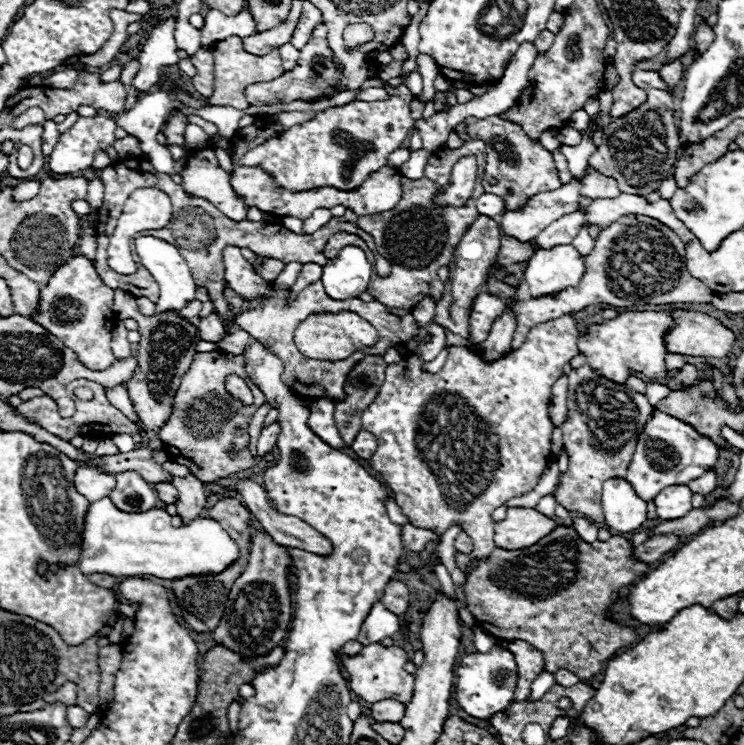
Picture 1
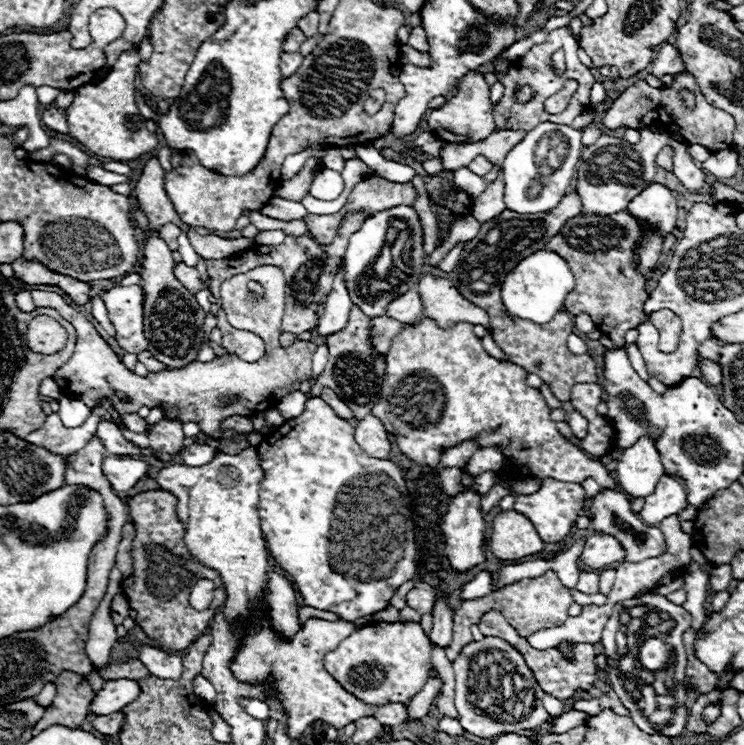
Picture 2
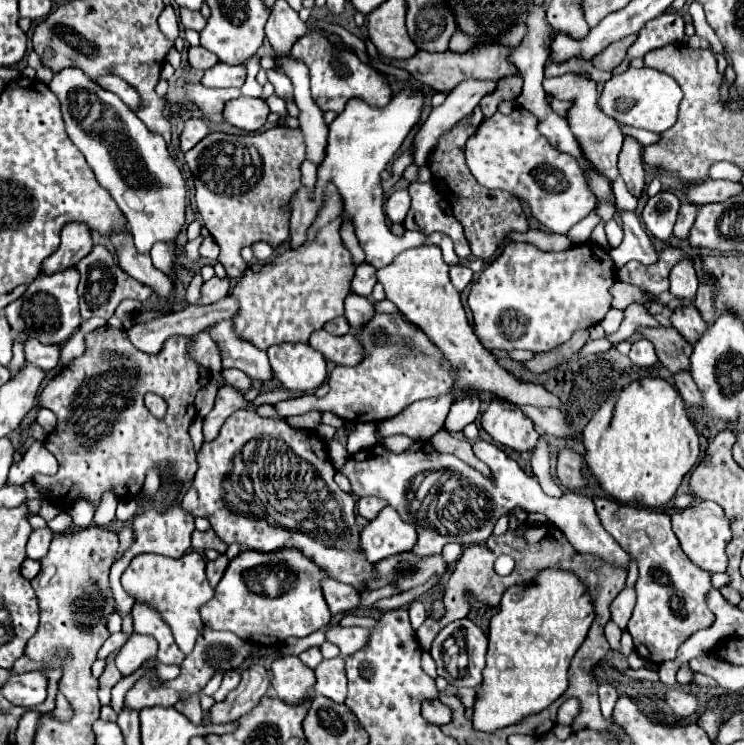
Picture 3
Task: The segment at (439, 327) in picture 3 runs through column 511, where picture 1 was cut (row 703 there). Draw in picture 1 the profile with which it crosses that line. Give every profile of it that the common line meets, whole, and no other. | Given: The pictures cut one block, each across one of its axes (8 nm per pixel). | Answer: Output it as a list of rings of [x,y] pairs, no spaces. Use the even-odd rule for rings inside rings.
[[[380,700],[376,704],[372,704],[370,708],[370,716],[376,722],[400,722],[404,716],[404,704],[398,700]]]

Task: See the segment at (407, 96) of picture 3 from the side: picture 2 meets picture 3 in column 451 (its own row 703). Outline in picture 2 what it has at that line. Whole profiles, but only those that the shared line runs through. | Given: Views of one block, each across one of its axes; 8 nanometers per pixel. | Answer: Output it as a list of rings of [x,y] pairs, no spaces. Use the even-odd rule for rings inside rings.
[[[240,698],[238,700],[240,702],[240,706],[250,714],[250,716],[254,716],[254,718],[258,718],[258,720],[268,720],[268,712],[270,712],[270,708],[266,706],[266,702],[262,702],[262,700],[258,700],[258,698]]]

